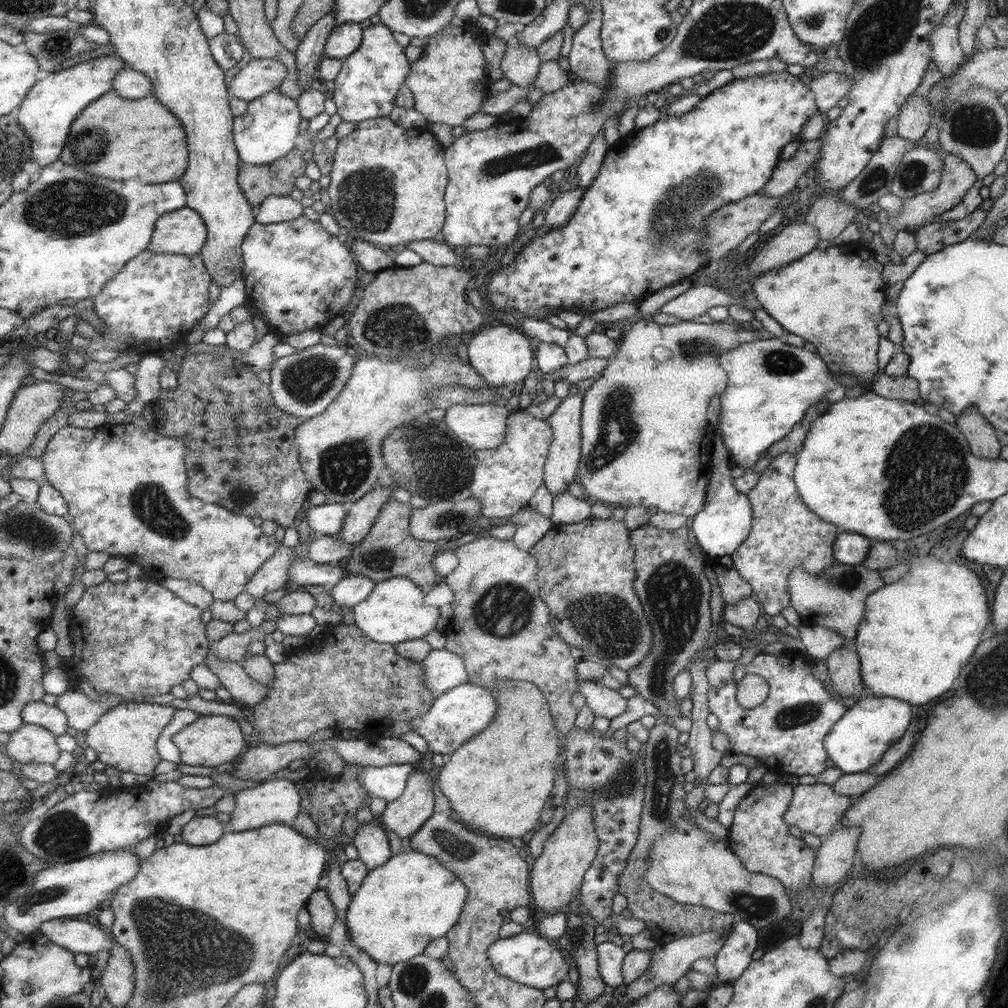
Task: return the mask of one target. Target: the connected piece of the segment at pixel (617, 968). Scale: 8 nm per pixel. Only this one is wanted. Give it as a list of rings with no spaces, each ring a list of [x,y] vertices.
[[[608,940],[597,944],[597,953],[600,974],[605,984],[617,988],[624,984],[622,967],[626,952],[622,946]]]

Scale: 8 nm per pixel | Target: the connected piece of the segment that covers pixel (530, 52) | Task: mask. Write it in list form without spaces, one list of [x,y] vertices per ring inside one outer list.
[[[508,44],[501,62],[503,78],[510,80],[513,86],[530,86],[540,72],[540,58],[536,48],[524,48]]]

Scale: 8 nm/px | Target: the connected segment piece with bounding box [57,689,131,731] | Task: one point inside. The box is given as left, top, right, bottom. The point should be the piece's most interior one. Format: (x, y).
(84, 713)

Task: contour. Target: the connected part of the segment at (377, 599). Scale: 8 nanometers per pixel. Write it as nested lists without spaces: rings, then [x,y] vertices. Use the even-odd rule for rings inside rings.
[[[394,577],[376,583],[374,590],[366,600],[352,608],[355,626],[368,638],[378,643],[400,645],[401,643],[422,639],[430,630],[434,630],[440,616],[438,608],[424,604],[424,594],[411,579]]]

